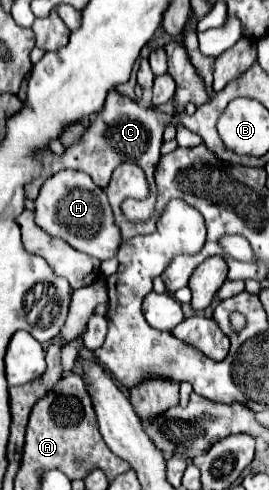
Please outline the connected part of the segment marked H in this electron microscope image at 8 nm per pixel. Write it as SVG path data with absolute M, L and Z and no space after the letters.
M63 170L47 178L39 190L39 196L35 198L35 222L49 236L61 238L75 250L99 260L113 258L121 244L121 232L115 224L107 194L103 188L95 186L91 176L85 172Z

